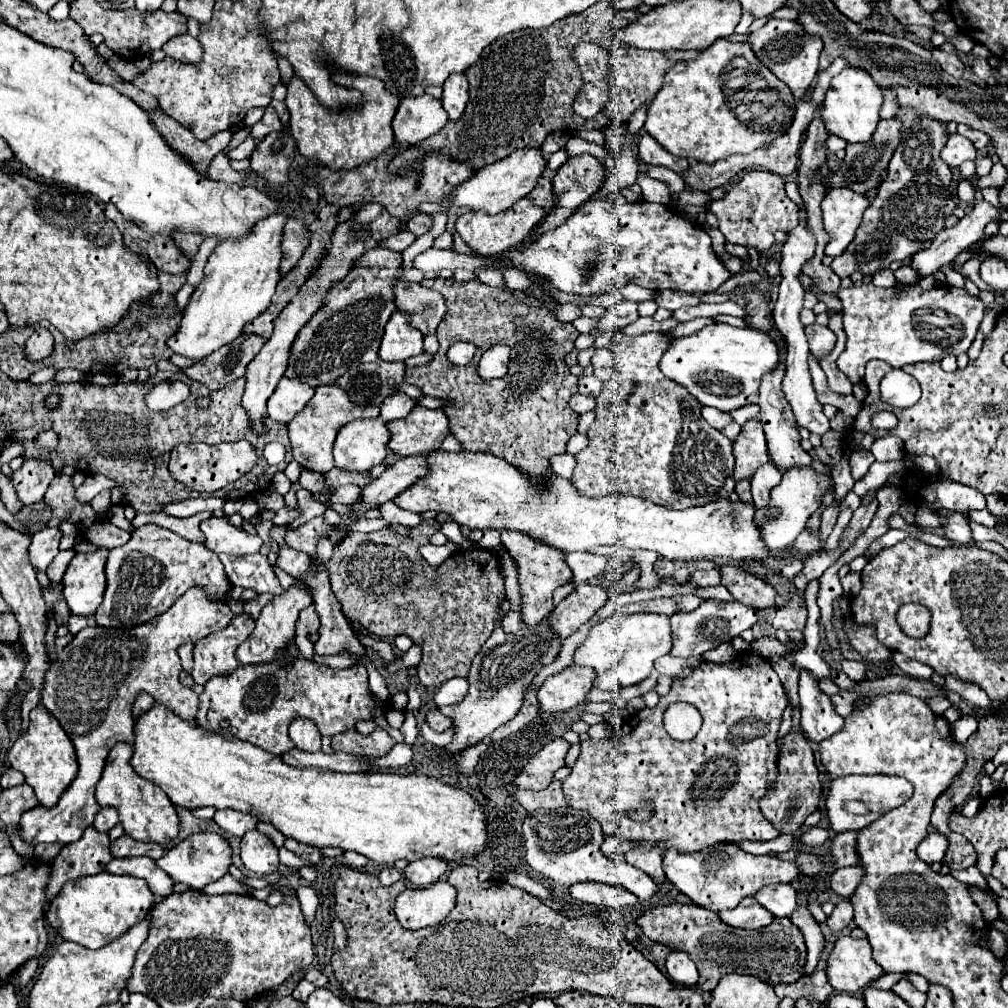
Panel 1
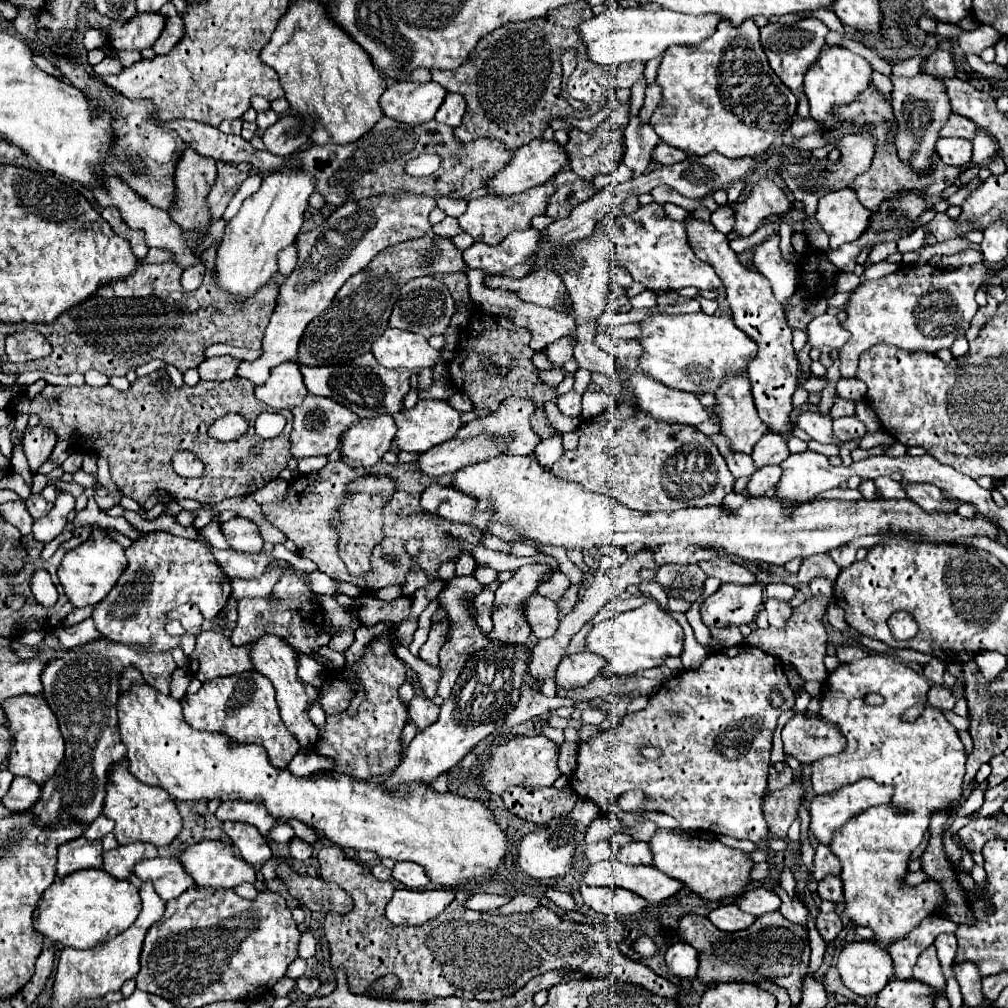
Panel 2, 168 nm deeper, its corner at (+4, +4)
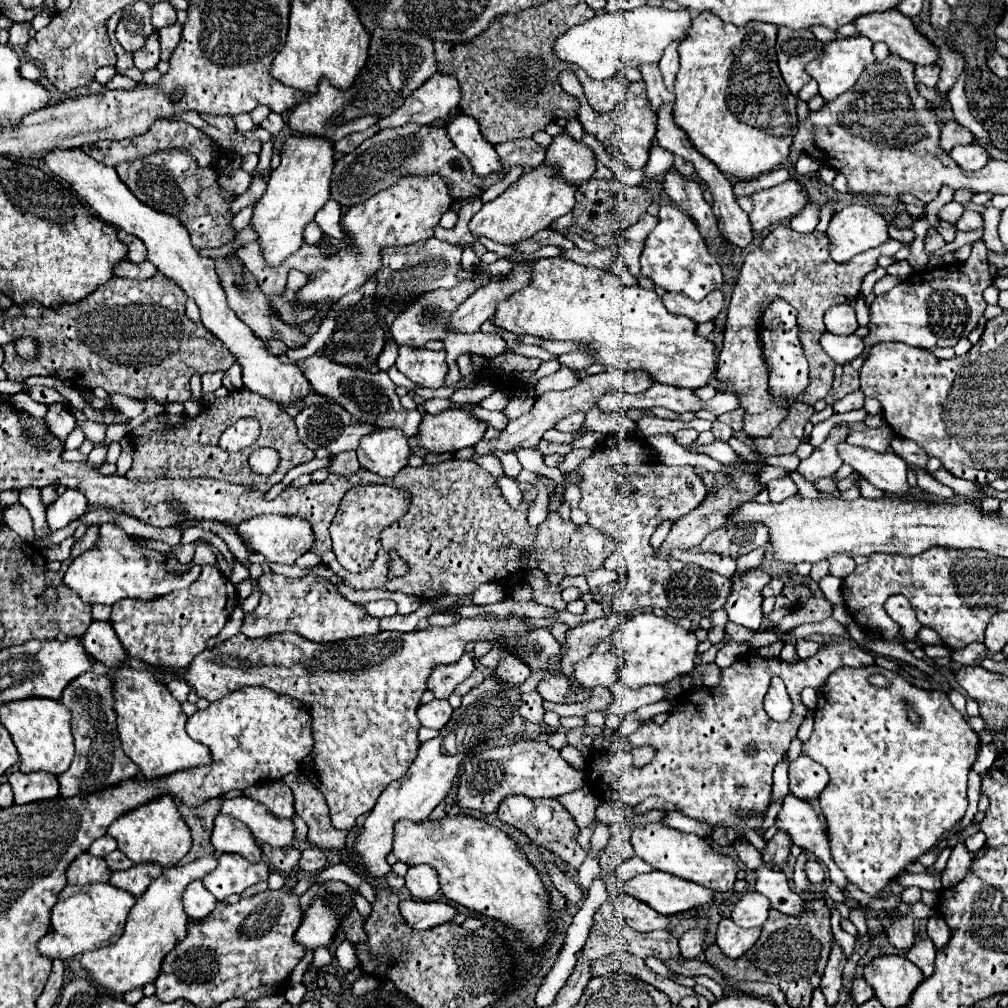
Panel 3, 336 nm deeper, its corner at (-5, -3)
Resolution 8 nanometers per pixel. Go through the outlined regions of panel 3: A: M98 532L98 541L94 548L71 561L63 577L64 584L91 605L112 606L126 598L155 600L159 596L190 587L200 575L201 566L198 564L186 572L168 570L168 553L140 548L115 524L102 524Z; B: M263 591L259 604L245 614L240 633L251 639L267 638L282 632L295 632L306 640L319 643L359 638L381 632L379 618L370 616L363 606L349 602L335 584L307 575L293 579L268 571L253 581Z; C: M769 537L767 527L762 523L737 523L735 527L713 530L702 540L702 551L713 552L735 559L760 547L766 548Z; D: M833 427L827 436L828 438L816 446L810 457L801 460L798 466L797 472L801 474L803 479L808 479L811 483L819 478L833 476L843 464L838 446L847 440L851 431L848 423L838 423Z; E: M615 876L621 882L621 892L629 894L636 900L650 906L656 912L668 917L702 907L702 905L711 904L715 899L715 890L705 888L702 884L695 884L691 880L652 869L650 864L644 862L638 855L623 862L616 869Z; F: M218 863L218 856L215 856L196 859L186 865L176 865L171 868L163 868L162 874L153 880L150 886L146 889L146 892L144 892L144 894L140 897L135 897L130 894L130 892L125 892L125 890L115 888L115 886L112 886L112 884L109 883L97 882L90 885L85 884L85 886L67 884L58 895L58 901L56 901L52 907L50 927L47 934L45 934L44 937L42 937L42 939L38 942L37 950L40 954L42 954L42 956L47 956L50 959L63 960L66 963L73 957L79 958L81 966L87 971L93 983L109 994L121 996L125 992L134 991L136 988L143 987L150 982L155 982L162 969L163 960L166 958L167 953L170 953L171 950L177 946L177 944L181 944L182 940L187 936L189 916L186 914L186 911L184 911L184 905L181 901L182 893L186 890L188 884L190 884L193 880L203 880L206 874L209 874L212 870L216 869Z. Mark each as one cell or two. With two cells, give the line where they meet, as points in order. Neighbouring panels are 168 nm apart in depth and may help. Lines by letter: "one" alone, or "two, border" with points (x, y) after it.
A: one
B: one
C: one
D: one
E: two, border (653, 869), (638, 874), (621, 885)
F: two, border (137, 897), (126, 916), (121, 934), (111, 943), (84, 951), (78, 957)

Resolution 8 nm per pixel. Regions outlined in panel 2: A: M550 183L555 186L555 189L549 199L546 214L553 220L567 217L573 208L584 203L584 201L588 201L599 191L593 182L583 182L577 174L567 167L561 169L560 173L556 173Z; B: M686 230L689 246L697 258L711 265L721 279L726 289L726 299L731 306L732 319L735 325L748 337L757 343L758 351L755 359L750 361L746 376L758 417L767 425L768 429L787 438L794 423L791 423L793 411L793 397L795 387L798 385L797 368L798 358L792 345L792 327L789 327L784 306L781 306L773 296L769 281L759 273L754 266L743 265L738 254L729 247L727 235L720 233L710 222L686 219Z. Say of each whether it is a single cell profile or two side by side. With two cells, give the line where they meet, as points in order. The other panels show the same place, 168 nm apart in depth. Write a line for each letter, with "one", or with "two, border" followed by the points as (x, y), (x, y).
A: one
B: one

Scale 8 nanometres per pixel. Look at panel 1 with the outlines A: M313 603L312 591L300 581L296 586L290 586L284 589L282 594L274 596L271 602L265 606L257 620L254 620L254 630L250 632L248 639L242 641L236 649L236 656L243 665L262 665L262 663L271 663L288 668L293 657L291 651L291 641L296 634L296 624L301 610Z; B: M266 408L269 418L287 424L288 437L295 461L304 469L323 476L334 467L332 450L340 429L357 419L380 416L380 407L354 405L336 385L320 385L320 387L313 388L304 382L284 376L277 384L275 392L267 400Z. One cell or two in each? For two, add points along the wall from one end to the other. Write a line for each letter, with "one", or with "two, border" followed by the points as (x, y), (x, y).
A: one
B: two, border (315, 388), (313, 395), (288, 424)

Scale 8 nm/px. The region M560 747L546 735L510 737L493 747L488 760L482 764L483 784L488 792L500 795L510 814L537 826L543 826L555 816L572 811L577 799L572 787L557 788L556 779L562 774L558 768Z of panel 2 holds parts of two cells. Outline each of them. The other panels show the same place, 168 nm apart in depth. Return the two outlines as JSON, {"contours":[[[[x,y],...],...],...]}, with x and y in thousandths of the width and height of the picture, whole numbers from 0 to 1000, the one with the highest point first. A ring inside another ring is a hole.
{"contours":[[[[542,729],[506,731],[489,741],[484,754],[478,758],[479,778],[484,786],[498,789],[505,781],[539,782],[550,779],[558,768],[554,762],[556,741]]],[[[550,779],[535,783],[509,780],[496,791],[506,808],[533,819],[566,806],[572,793],[575,793],[567,781],[553,782]]]]}

